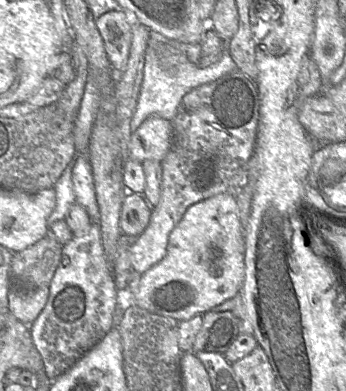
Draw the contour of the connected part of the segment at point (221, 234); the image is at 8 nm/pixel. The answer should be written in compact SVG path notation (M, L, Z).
M220 193L190 206L169 235L165 257L138 276L130 301L179 322L203 315L241 292L245 241L236 197Z

